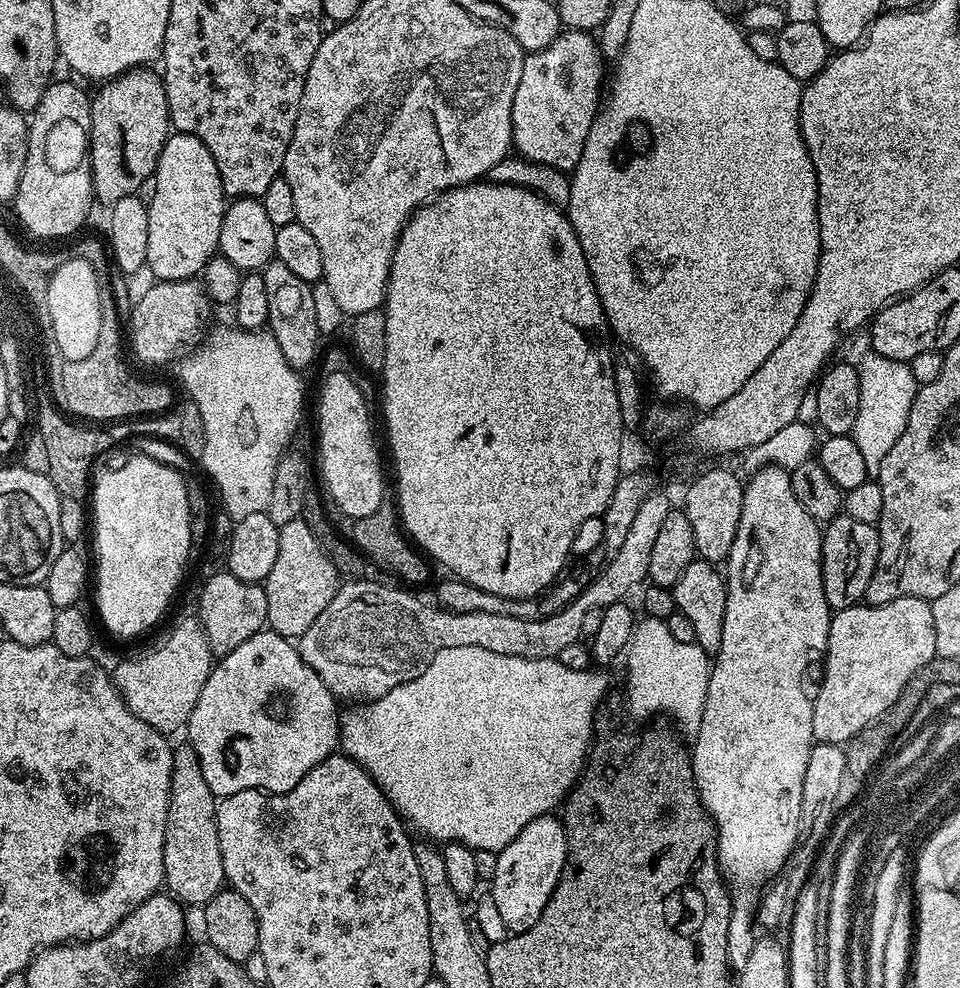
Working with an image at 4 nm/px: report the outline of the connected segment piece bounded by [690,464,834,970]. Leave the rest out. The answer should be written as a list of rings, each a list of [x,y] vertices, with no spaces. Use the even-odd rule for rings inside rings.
[[[768,464],[747,477],[742,498],[742,518],[738,518],[738,534],[734,534],[734,546],[730,546],[730,554],[726,561],[726,583],[728,597],[726,598],[726,622],[722,622],[722,646],[714,653],[714,663],[711,665],[708,678],[706,710],[702,714],[702,726],[694,738],[693,744],[696,745],[691,745],[690,751],[700,801],[703,802],[708,815],[716,823],[716,857],[720,860],[720,871],[734,893],[730,930],[726,930],[726,942],[728,943],[728,967],[732,970],[739,970],[749,961],[750,952],[758,939],[758,928],[754,923],[754,913],[758,908],[758,893],[769,881],[776,878],[771,878],[771,876],[776,876],[783,870],[784,863],[787,862],[788,855],[792,852],[792,847],[798,844],[802,836],[806,766],[814,743],[812,734],[814,700],[810,692],[808,696],[807,690],[804,689],[804,675],[807,674],[812,660],[819,661],[822,654],[827,653],[830,622],[834,615],[833,609],[829,608],[826,602],[826,590],[822,590],[821,525],[814,518],[810,518],[810,514],[806,514],[806,510],[802,510],[802,502],[798,502],[798,498],[794,498],[792,477],[785,469]]]

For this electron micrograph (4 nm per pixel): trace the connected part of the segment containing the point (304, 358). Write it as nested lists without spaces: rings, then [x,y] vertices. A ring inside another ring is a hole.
[[[275,258],[261,269],[260,273],[265,283],[266,299],[269,304],[268,330],[278,342],[282,356],[290,362],[292,368],[305,370],[304,368],[312,362],[315,363],[319,355],[318,338],[322,334],[317,326],[317,306],[314,302],[313,287],[291,273]]]

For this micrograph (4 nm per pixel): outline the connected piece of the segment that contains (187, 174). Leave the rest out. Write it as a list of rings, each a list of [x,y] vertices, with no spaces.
[[[177,131],[169,135],[156,163],[152,201],[146,206],[150,218],[150,235],[146,241],[146,264],[157,281],[191,280],[203,273],[206,262],[210,262],[210,258],[217,255],[225,207],[226,197],[222,178],[218,174],[218,166],[210,150],[206,150],[206,146],[202,146],[198,138],[187,136],[185,132]]]

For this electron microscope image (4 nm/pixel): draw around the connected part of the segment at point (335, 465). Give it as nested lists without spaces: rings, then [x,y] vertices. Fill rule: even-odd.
[[[347,371],[330,374],[321,379],[320,401],[316,404],[316,428],[320,431],[320,476],[324,479],[323,491],[335,507],[354,518],[374,514],[385,503],[384,472],[380,469],[380,452],[376,449],[376,436],[372,433],[372,416],[364,401],[364,392],[349,377]]]

